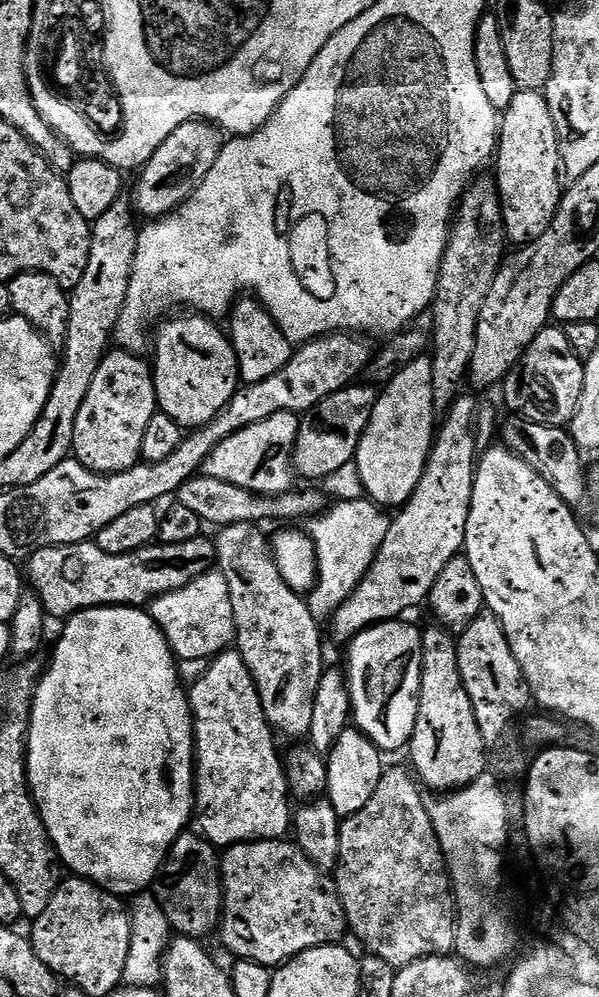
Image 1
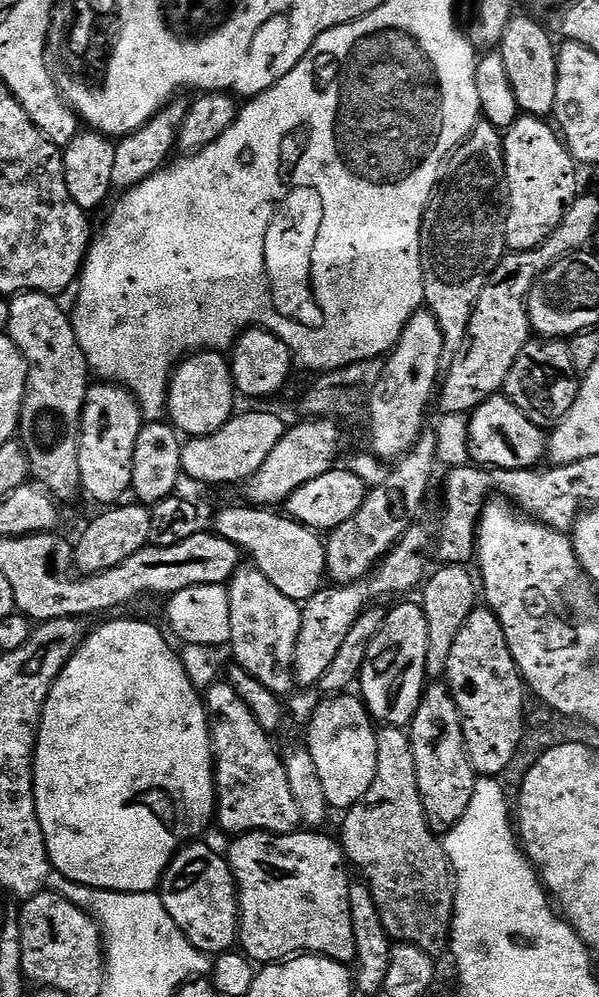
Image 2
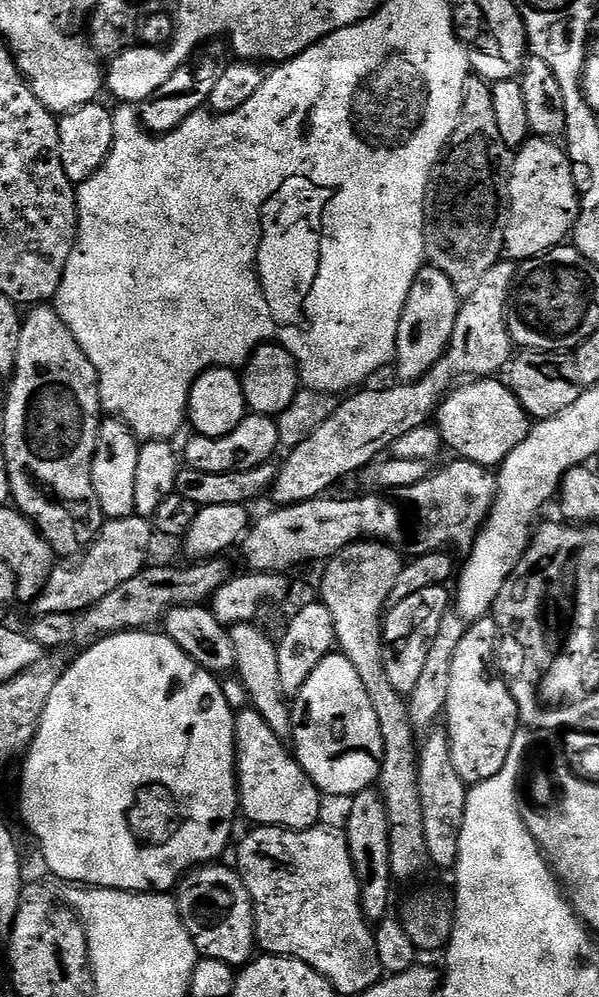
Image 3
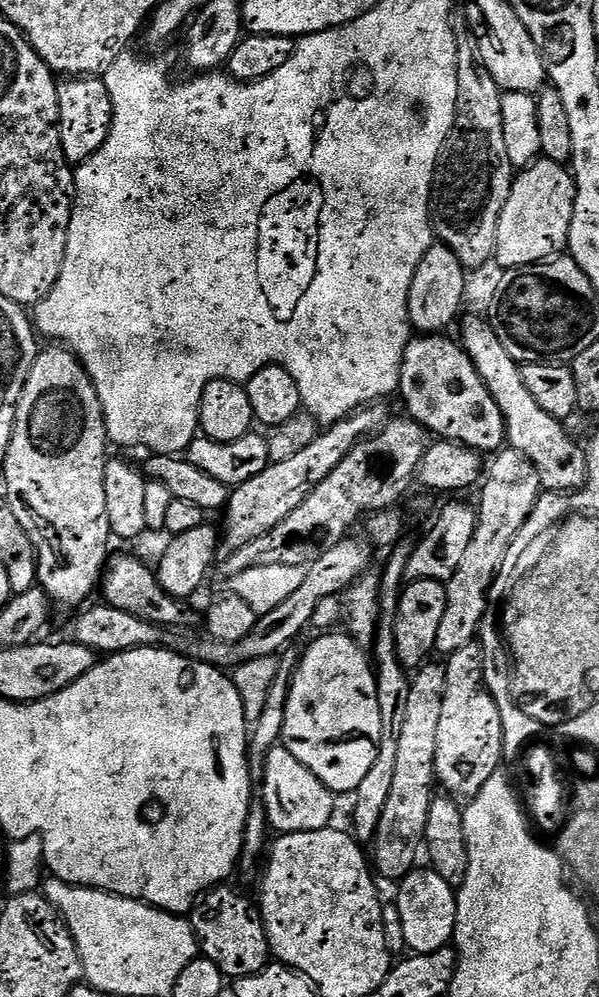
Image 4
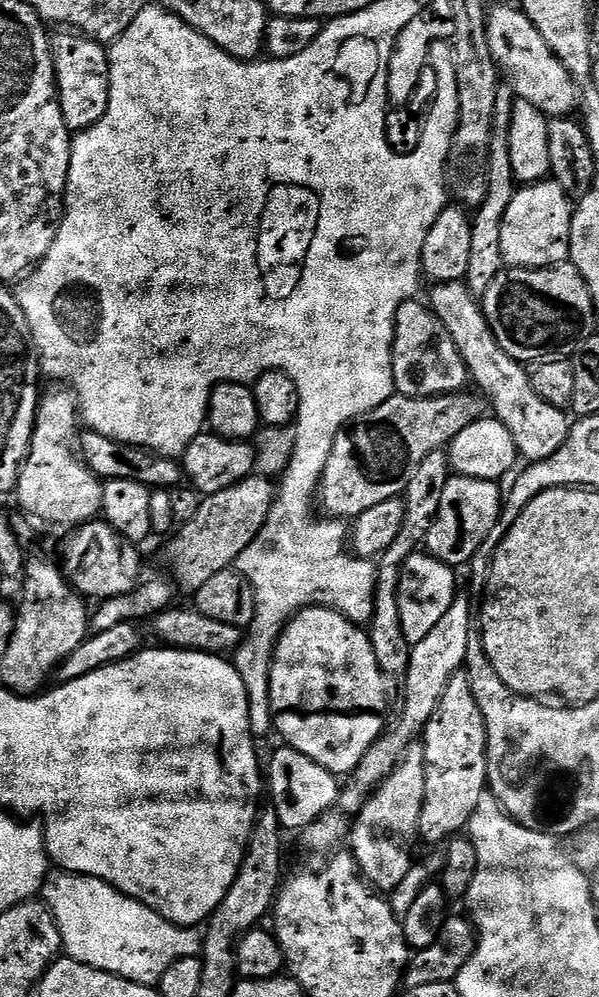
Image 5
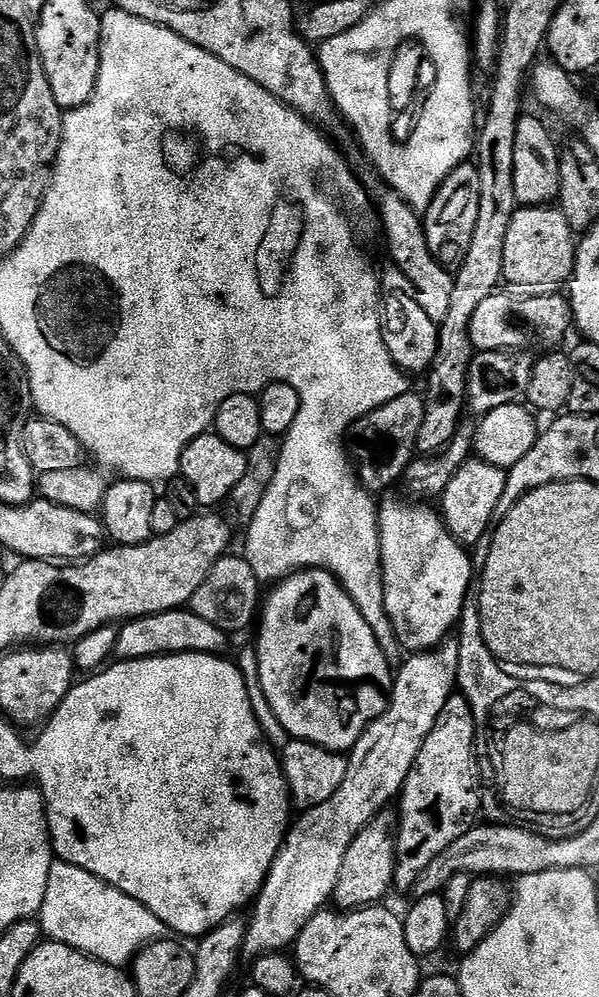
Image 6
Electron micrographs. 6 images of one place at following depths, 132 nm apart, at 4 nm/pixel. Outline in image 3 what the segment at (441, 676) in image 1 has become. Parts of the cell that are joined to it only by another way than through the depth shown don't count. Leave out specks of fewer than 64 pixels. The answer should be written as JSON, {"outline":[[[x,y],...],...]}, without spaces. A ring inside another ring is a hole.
{"outline":[[[432,730],[428,736],[419,741],[418,759],[416,769],[418,770],[418,794],[422,802],[422,830],[426,838],[426,850],[431,867],[455,869],[456,859],[458,858],[458,846],[462,838],[462,822],[466,814],[466,798],[468,797],[469,785],[466,785],[458,778],[458,772],[454,770],[454,762],[450,759],[450,742],[448,741],[447,731]]]}

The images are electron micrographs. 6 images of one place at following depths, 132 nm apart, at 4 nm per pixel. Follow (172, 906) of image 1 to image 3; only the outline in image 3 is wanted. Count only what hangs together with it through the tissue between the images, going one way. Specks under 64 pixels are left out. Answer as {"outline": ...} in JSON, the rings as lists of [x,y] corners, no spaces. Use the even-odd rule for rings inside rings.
{"outline":[[[213,862],[193,868],[180,881],[174,899],[182,922],[201,957],[243,966],[253,959],[258,948],[256,915],[239,871],[231,867],[223,868],[222,865],[223,863]]]}

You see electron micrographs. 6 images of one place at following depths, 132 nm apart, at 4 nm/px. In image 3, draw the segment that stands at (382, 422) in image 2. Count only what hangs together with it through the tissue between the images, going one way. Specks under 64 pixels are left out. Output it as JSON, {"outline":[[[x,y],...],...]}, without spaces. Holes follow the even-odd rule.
{"outline":[[[431,266],[421,268],[414,278],[414,286],[410,286],[410,294],[398,322],[394,369],[401,376],[401,381],[423,380],[444,357],[444,351],[448,349],[448,343],[454,334],[461,303],[462,298],[454,290],[450,278],[442,274],[442,270]]]}

